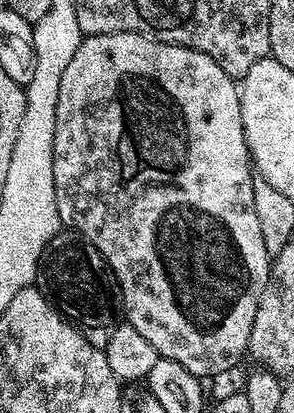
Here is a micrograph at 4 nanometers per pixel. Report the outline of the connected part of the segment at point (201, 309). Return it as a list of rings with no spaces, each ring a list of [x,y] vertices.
[[[118,32],[117,34],[101,34],[100,36],[88,36],[80,39],[77,46],[77,54],[73,54],[73,59],[69,66],[65,66],[65,74],[61,74],[61,90],[57,94],[57,106],[55,107],[55,134],[53,137],[55,146],[55,157],[53,158],[53,186],[55,187],[55,201],[59,211],[60,221],[64,225],[70,226],[74,231],[80,232],[97,250],[103,253],[107,260],[107,266],[111,273],[115,275],[117,291],[121,297],[122,311],[127,311],[126,323],[132,324],[137,330],[137,334],[142,334],[145,342],[153,346],[153,350],[159,352],[160,357],[173,362],[181,362],[185,370],[189,370],[193,375],[206,378],[215,376],[218,372],[227,372],[230,368],[235,368],[239,364],[239,359],[247,356],[247,343],[249,334],[253,330],[253,318],[257,314],[257,302],[261,294],[267,288],[267,279],[271,276],[272,257],[268,256],[265,250],[265,238],[261,238],[261,225],[257,222],[257,210],[255,209],[255,195],[253,194],[253,165],[251,154],[247,151],[247,139],[243,133],[243,119],[241,118],[241,102],[239,101],[239,88],[236,81],[213,58],[201,54],[192,48],[183,48],[180,44],[160,44],[158,40],[151,39],[150,36],[138,36],[136,32]]]

